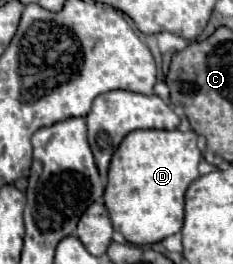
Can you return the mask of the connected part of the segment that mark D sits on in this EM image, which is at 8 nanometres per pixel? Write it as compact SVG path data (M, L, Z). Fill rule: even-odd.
M135 130L131 134L127 134L123 138L123 142L119 144L117 152L113 154L113 160L111 160L111 166L109 166L109 184L105 188L105 206L109 210L109 218L113 222L113 228L119 230L127 242L131 244L137 244L137 246L145 246L145 244L153 244L153 242L161 242L163 238L171 236L171 234L177 234L181 228L183 228L183 214L185 214L185 192L189 188L189 184L193 180L199 178L199 166L201 162L201 152L197 148L197 134L193 130L189 132L181 132L181 130Z

